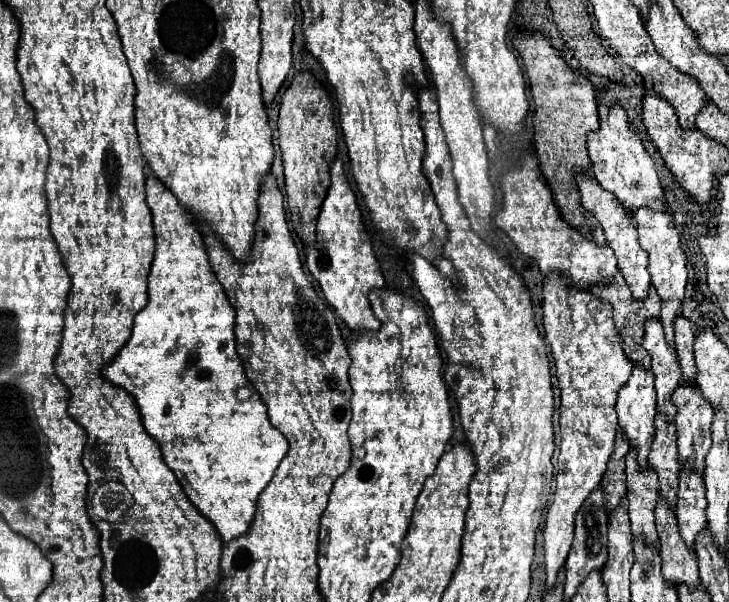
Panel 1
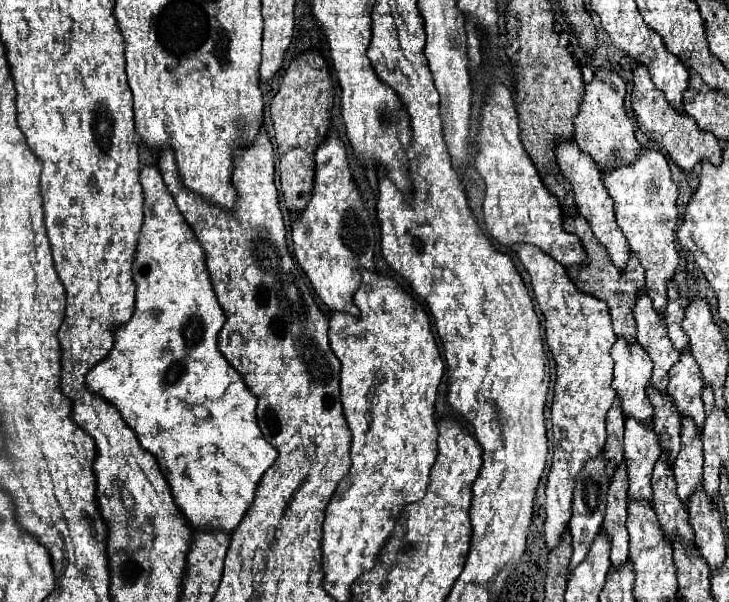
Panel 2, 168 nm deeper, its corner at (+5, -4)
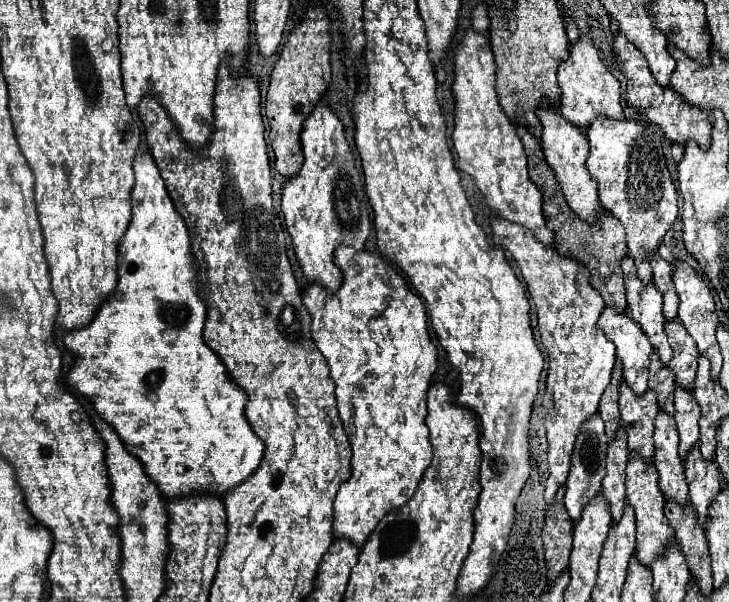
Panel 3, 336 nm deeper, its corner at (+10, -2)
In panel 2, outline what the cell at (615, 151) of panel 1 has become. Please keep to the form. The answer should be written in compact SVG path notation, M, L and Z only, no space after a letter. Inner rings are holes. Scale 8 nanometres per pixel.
M597 70L593 80L585 84L585 92L579 104L579 114L573 120L575 124L573 140L579 144L583 152L591 154L601 172L611 166L631 164L631 160L635 160L641 148L641 144L635 140L633 134L633 122L625 114L623 100L625 100L625 82L621 80L621 76L617 76L611 70ZM613 150L617 150L619 154L613 156Z

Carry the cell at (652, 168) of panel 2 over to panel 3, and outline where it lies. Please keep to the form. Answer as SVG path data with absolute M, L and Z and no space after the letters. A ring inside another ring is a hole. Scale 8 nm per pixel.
M596 118L588 132L590 156L586 168L600 186L602 206L618 218L626 230L628 254L642 282L652 282L650 254L658 252L664 234L678 216L678 194L662 152L662 132L648 122Z

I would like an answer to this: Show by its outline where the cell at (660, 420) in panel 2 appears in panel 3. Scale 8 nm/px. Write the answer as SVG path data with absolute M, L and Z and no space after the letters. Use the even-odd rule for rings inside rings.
M652 352L650 356L650 378L648 378L648 388L656 394L658 398L658 406L662 412L668 412L670 416L674 416L674 404L672 404L672 394L676 390L676 382L674 382L674 374L670 372L668 366L664 366L658 356Z

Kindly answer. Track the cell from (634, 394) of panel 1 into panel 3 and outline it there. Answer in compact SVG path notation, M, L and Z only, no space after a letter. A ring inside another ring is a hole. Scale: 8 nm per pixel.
M608 306L598 320L598 328L616 346L616 358L622 362L624 382L636 396L644 396L648 392L648 366L652 346L642 328L630 320L628 314L618 314Z

